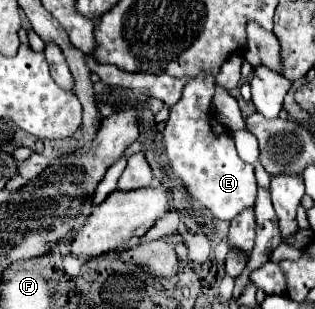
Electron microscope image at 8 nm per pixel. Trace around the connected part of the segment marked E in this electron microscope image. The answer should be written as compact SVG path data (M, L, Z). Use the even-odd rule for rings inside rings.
M197 75L185 85L181 101L169 107L171 115L163 129L163 145L173 173L183 181L187 193L217 219L231 221L239 211L255 207L257 181L253 165L241 161L231 133L213 117L213 83L211 75Z

